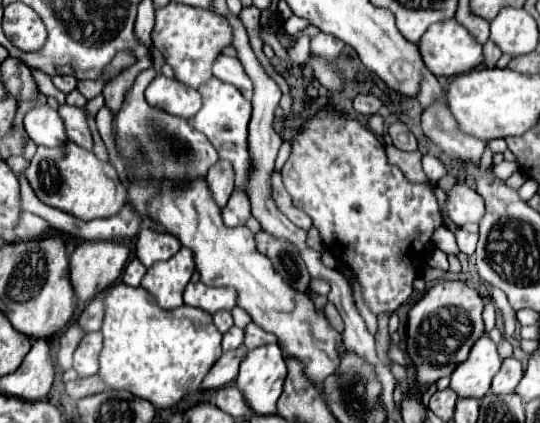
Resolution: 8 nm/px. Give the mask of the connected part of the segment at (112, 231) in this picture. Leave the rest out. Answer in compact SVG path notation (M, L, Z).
M24 172L18 174L18 180L20 180L20 188L22 188L22 200L20 200L22 210L28 210L28 212L44 218L50 226L54 226L60 232L68 232L68 234L82 238L82 240L132 238L138 232L140 222L138 222L138 218L134 218L134 210L130 210L128 204L116 216L86 222L86 220L80 220L72 214L66 214L62 210L46 206L44 202L38 202L38 198L36 198L32 186L28 184Z

